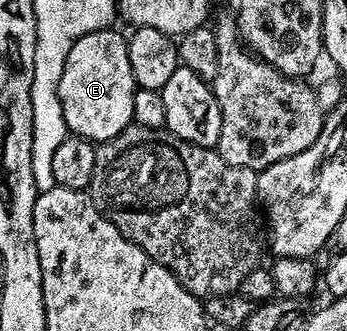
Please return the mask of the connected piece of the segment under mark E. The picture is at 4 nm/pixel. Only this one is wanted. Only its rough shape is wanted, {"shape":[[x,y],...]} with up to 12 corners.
{"shape":[[78,37],[58,77],[71,134],[101,143],[133,122],[127,38]]}

